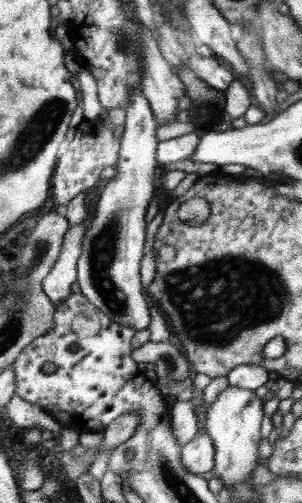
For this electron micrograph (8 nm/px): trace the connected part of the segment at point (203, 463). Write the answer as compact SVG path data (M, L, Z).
M205 433L197 435L191 442L184 444L181 451L182 465L191 474L202 476L214 467L214 440Z

